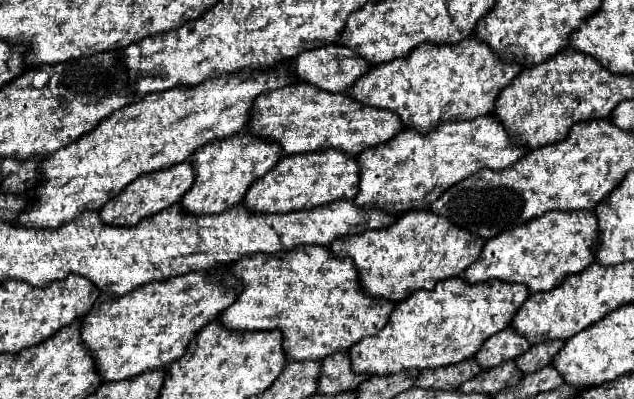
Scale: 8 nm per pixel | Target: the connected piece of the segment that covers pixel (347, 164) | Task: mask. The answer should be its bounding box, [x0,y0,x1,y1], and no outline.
[243,149,359,213]

